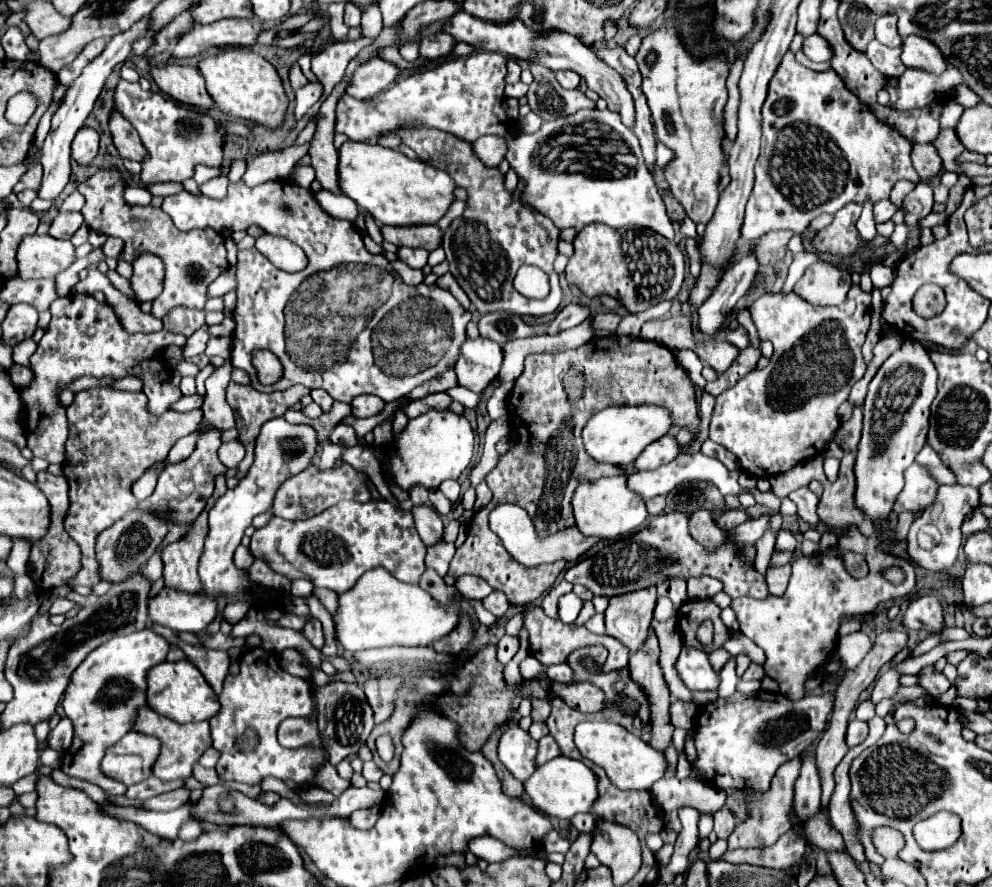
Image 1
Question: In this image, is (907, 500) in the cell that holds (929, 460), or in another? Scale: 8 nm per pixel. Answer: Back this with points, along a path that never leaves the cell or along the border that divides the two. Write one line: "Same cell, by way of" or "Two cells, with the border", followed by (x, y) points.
Two cells, with the border (914, 463), (917, 463), (919, 466), (922, 466), (923, 468), (926, 468), (926, 471), (928, 471), (928, 473), (938, 483), (940, 483), (940, 485)

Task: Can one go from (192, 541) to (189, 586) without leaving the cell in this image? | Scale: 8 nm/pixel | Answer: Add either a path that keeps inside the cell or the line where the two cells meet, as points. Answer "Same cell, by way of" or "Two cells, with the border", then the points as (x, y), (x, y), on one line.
Same cell, by way of (191, 583)

